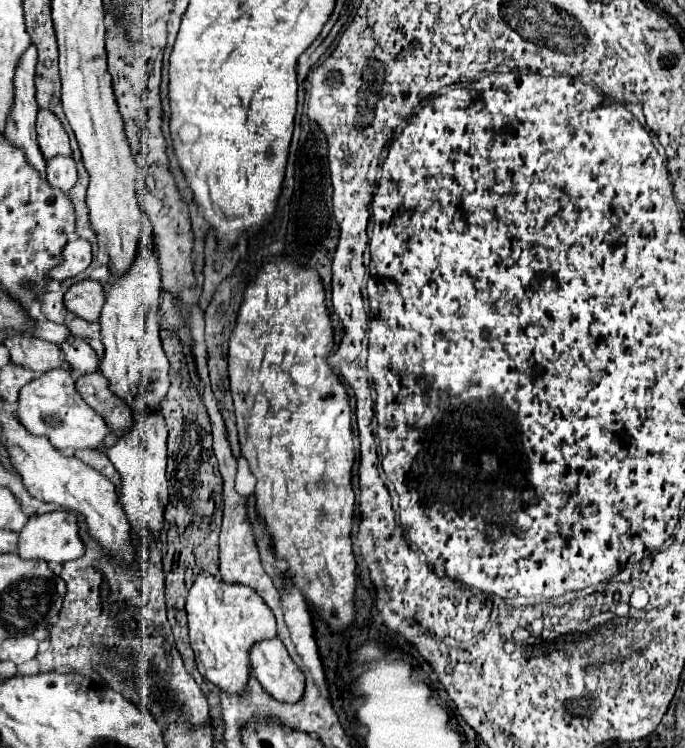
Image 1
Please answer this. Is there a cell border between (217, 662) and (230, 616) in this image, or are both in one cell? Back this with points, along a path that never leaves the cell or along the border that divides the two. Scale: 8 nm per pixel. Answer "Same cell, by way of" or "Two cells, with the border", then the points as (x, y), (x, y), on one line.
Same cell, by way of (218, 655)

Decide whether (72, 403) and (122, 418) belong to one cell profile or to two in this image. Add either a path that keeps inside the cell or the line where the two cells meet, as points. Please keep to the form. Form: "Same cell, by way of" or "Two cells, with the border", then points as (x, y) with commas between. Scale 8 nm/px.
Two cells, with the border (76, 378), (76, 388), (83, 401), (93, 411), (96, 411), (97, 415), (100, 415), (107, 424), (109, 434), (103, 439), (101, 449)

